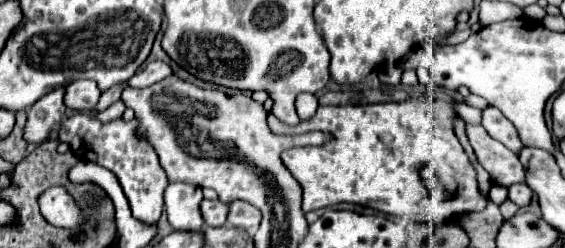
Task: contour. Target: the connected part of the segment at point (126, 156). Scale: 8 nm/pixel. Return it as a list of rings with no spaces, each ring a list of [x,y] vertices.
[[[76,113],[72,117],[64,117],[60,123],[60,141],[66,141],[72,151],[86,161],[96,161],[98,165],[104,165],[106,169],[110,169],[112,173],[116,173],[128,201],[130,201],[130,209],[132,215],[146,223],[146,225],[154,225],[164,209],[164,201],[162,201],[162,193],[168,185],[166,173],[158,163],[156,151],[152,149],[152,145],[148,145],[148,141],[138,139],[136,133],[136,121],[128,121],[124,123],[122,119],[110,121],[106,125],[102,125],[96,119],[90,119],[86,113]]]

